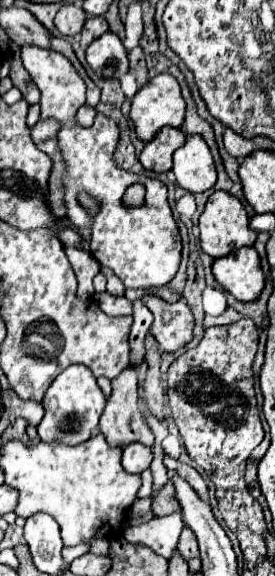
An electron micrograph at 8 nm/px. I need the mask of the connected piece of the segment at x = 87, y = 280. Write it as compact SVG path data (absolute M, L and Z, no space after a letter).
M65 248L67 258L73 266L75 276L79 280L79 290L77 296L80 300L90 300L95 294L93 287L93 278L99 273L99 264L97 260L93 260L93 256L89 252L83 252L79 248Z

